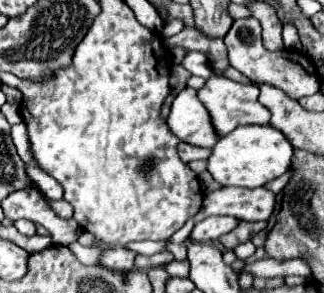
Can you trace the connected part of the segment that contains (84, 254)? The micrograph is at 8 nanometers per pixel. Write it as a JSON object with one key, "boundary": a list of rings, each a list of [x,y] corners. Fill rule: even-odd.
{"boundary":[[[78,241],[71,243],[68,247],[76,255],[78,261],[86,266],[96,265],[100,262],[101,251],[96,247],[83,247]]]}

